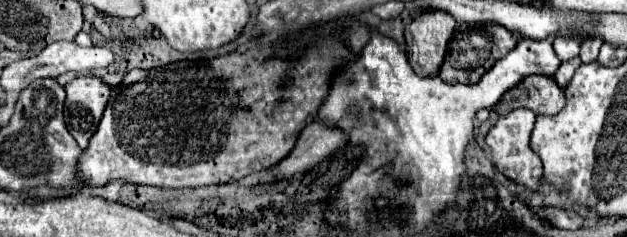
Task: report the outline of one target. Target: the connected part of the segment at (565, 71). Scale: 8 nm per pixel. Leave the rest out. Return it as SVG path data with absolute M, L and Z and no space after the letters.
M574 58L574 60L568 60L568 62L562 62L560 64L560 68L556 70L556 74L554 74L554 78L556 78L556 82L558 82L558 86L566 86L568 82L570 82L570 78L574 76L574 70L580 66L580 58Z

